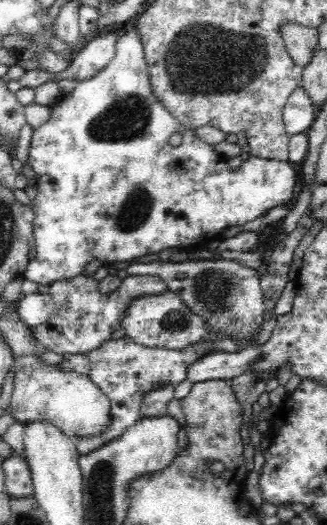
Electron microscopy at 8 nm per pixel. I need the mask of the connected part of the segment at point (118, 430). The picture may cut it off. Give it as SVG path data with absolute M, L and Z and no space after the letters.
M253 332L251 336L243 340L233 340L232 336L222 337L214 342L203 340L181 350L149 348L137 344L129 335L125 335L122 338L108 340L97 350L70 355L67 360L59 363L58 367L61 370L74 370L87 375L107 395L111 401L111 413L113 413L111 428L103 433L103 436L89 438L89 440L88 438L75 440L76 450L81 454L86 454L121 436L129 426L141 419L139 406L143 400L143 394L151 392L160 383L183 382L185 378L183 373L194 363L195 358L203 356L211 348L217 348L217 346L225 352L239 352L253 346L257 335L258 332Z

